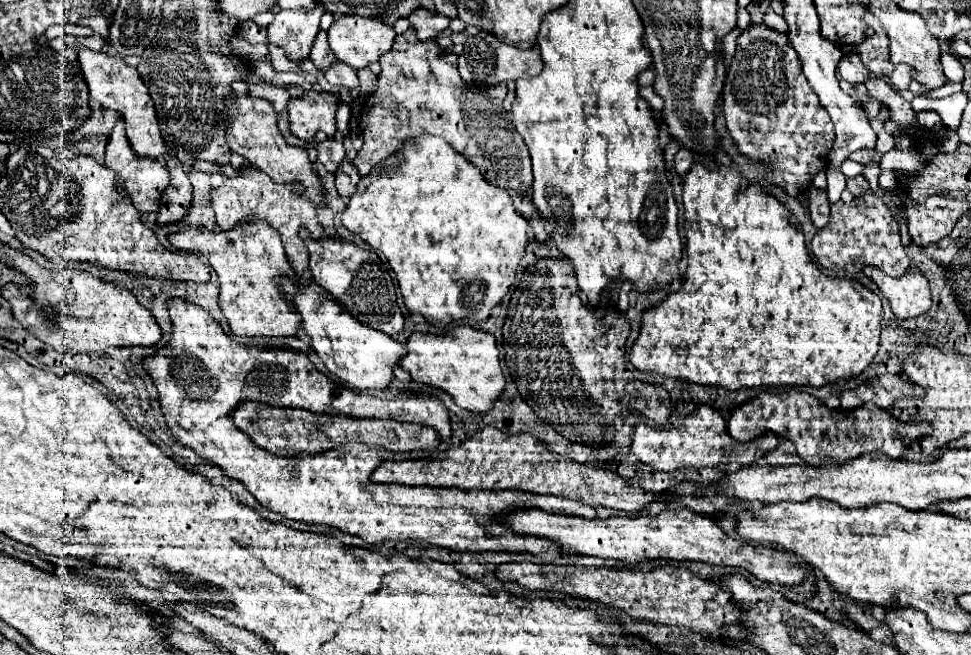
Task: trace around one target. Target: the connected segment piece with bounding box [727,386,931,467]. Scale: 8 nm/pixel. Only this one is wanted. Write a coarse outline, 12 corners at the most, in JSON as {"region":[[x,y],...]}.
{"region":[[803,391],[733,409],[745,443],[777,433],[807,465],[879,451],[901,459],[931,435],[885,409],[831,411]]}

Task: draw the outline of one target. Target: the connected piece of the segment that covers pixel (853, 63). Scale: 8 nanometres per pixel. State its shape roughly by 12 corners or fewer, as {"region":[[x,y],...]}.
{"region":[[857,55],[839,61],[841,77],[851,85],[869,79],[869,71]]}

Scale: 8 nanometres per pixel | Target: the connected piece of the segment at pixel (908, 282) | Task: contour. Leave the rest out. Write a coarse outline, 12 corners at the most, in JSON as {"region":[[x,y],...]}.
{"region":[[877,267],[863,273],[885,295],[897,319],[929,311],[931,295],[923,273],[899,279]]}

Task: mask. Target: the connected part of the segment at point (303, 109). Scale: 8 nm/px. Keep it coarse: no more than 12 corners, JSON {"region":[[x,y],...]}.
{"region":[[307,91],[289,99],[289,131],[311,141],[333,135],[337,101]]}

